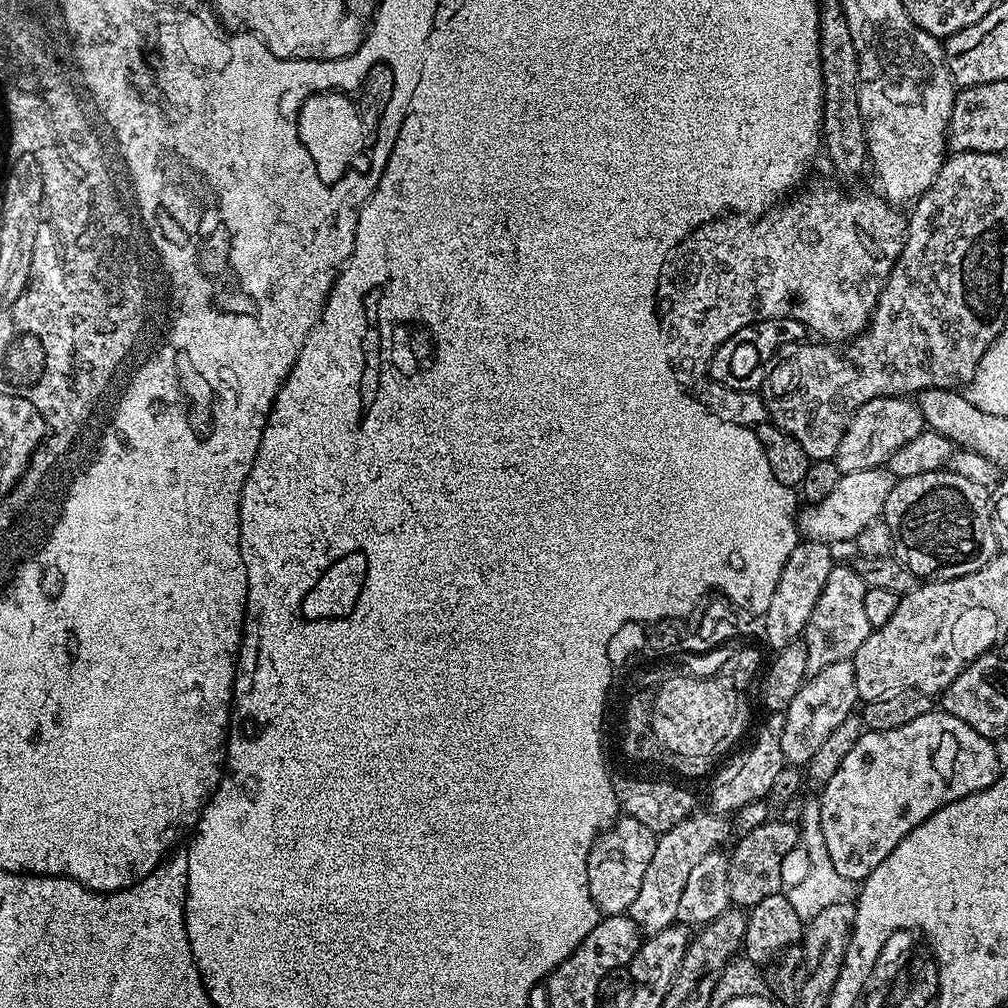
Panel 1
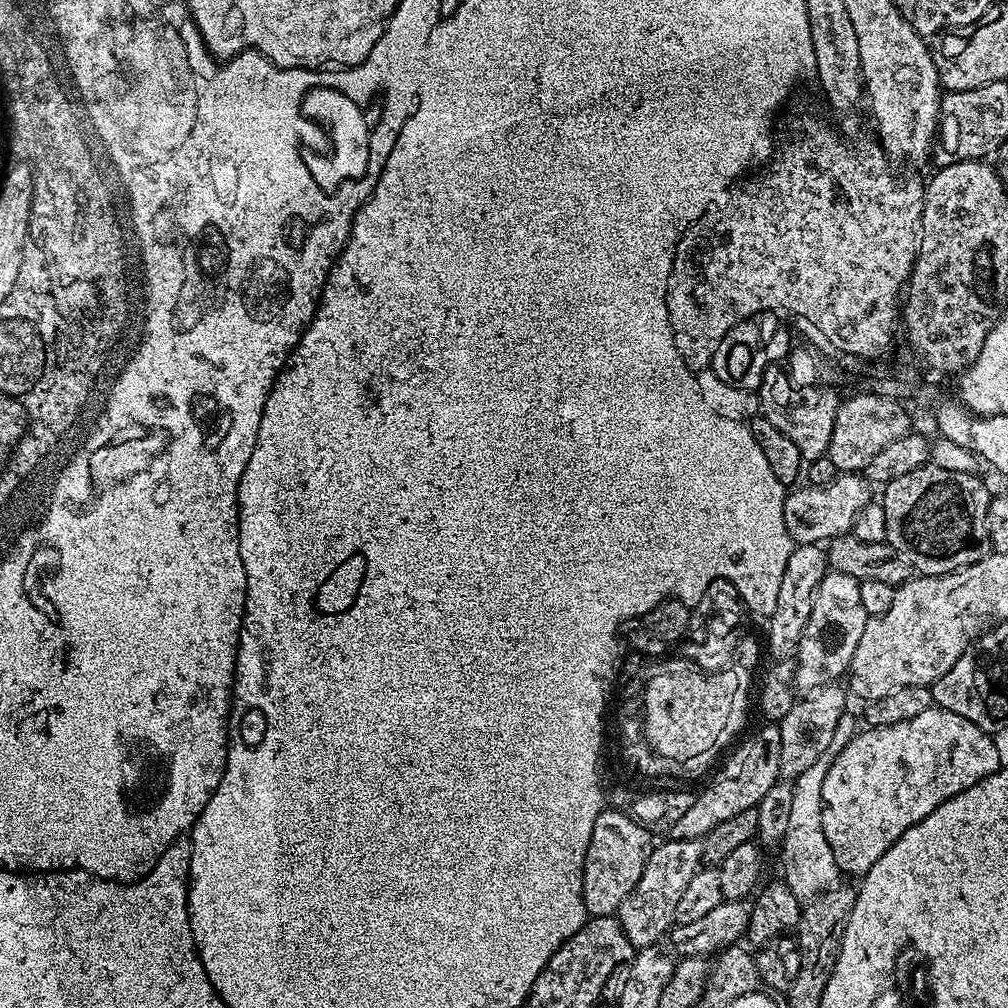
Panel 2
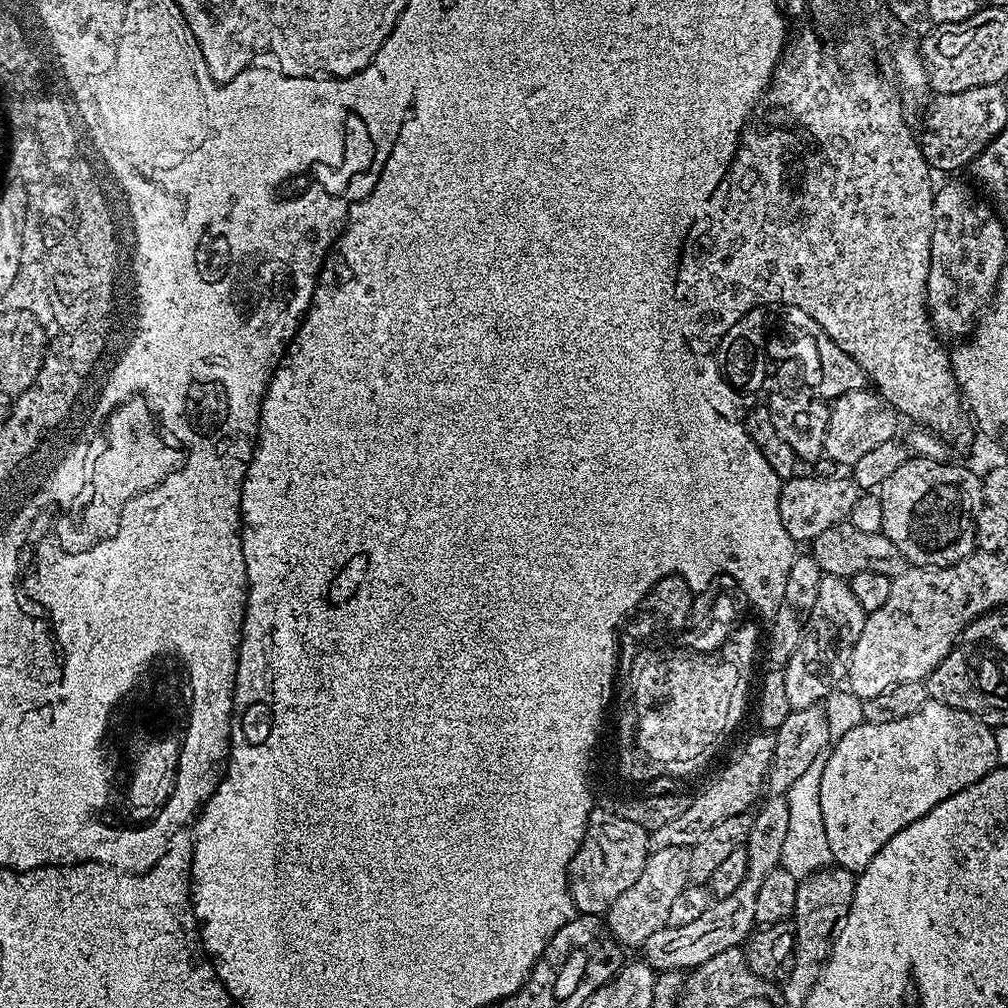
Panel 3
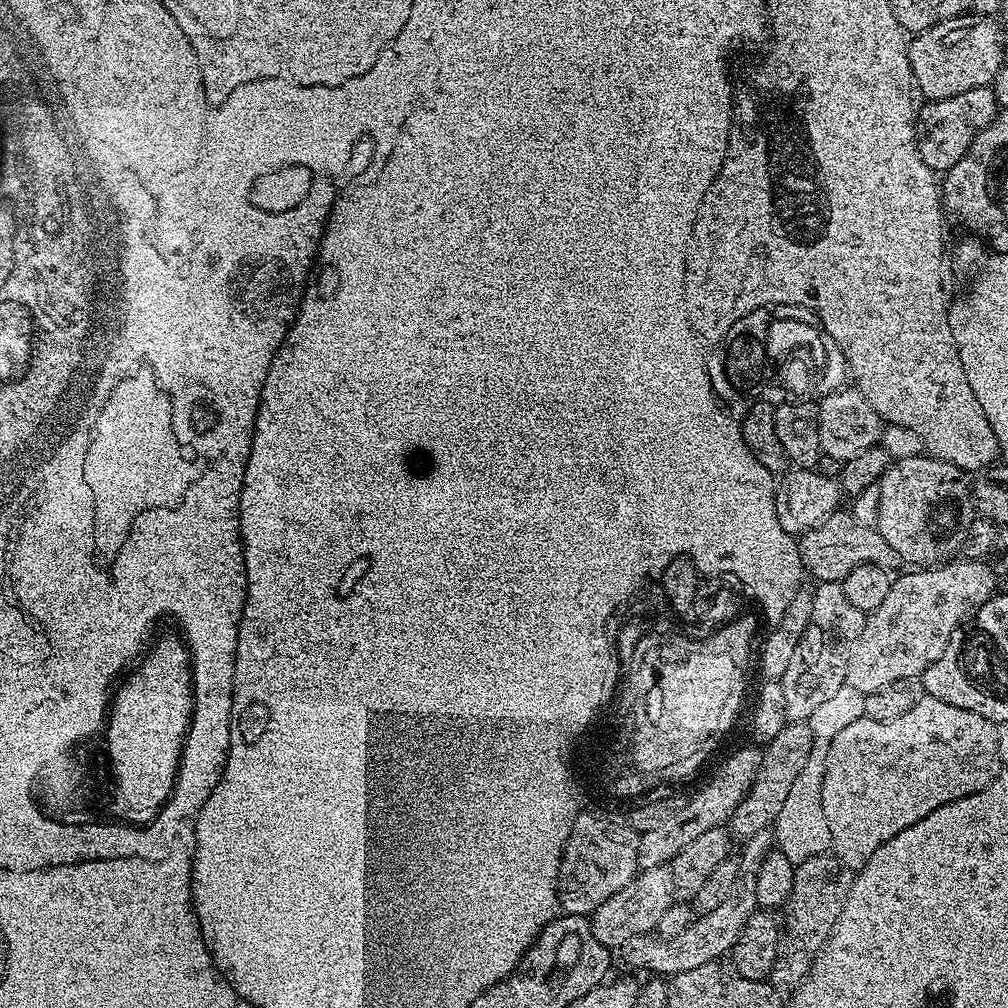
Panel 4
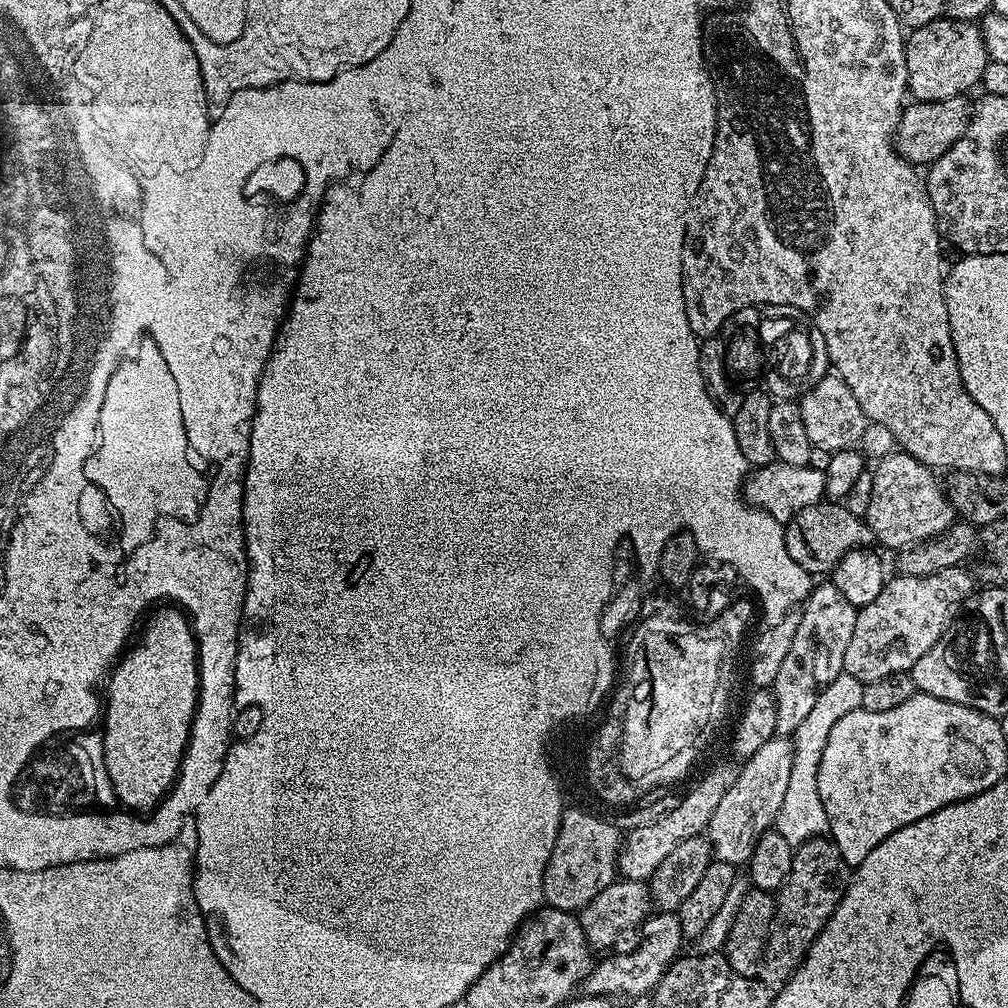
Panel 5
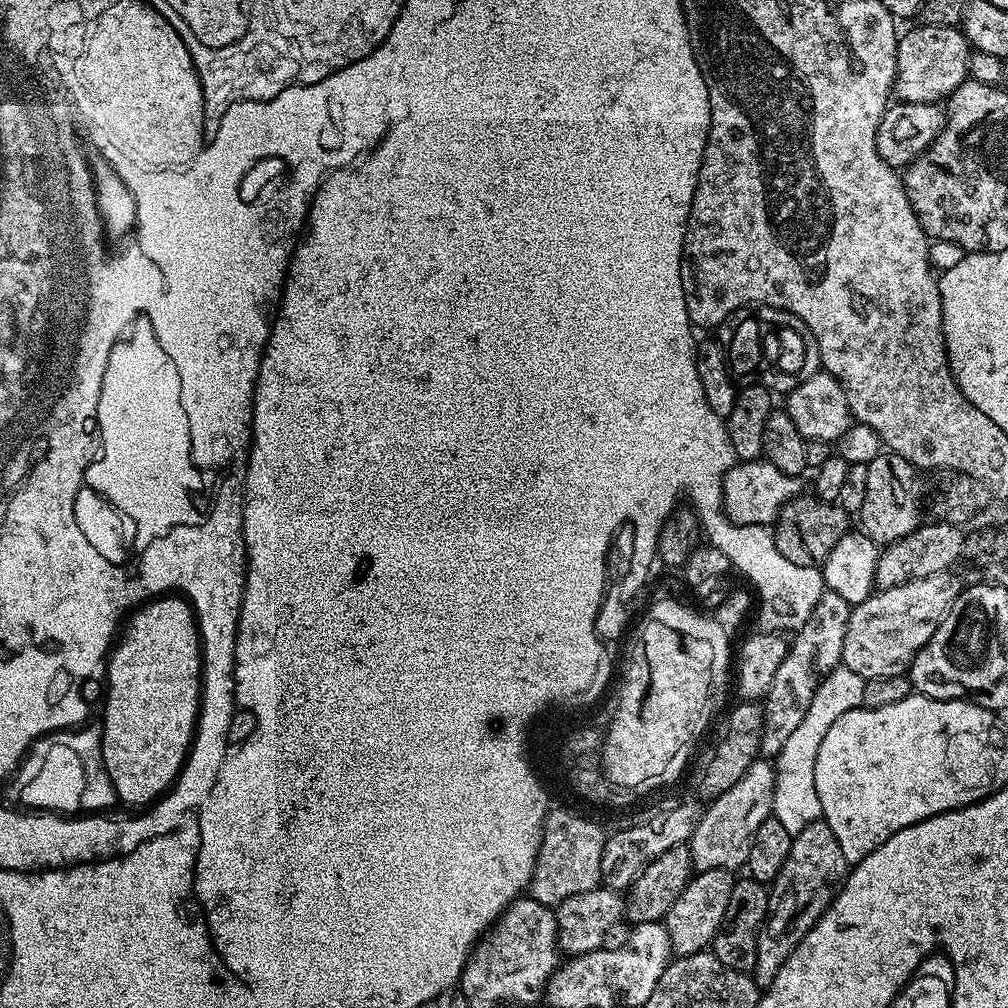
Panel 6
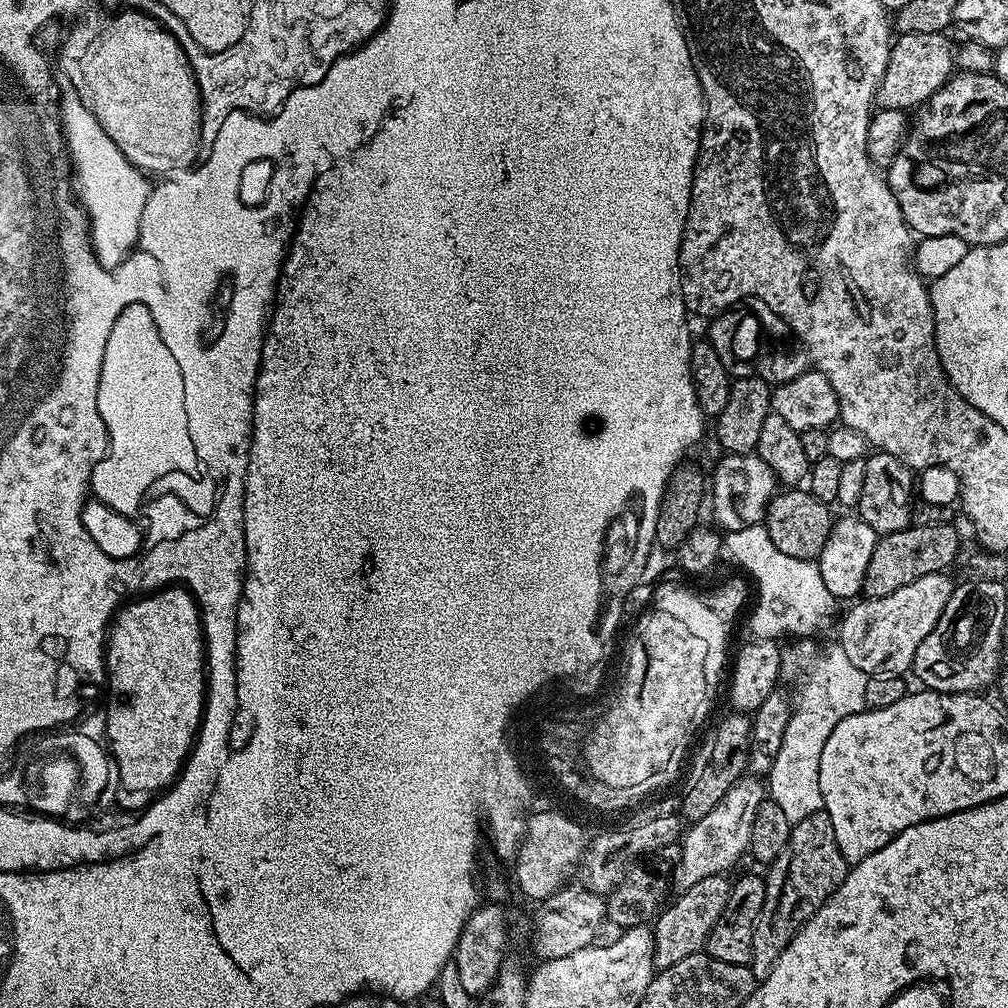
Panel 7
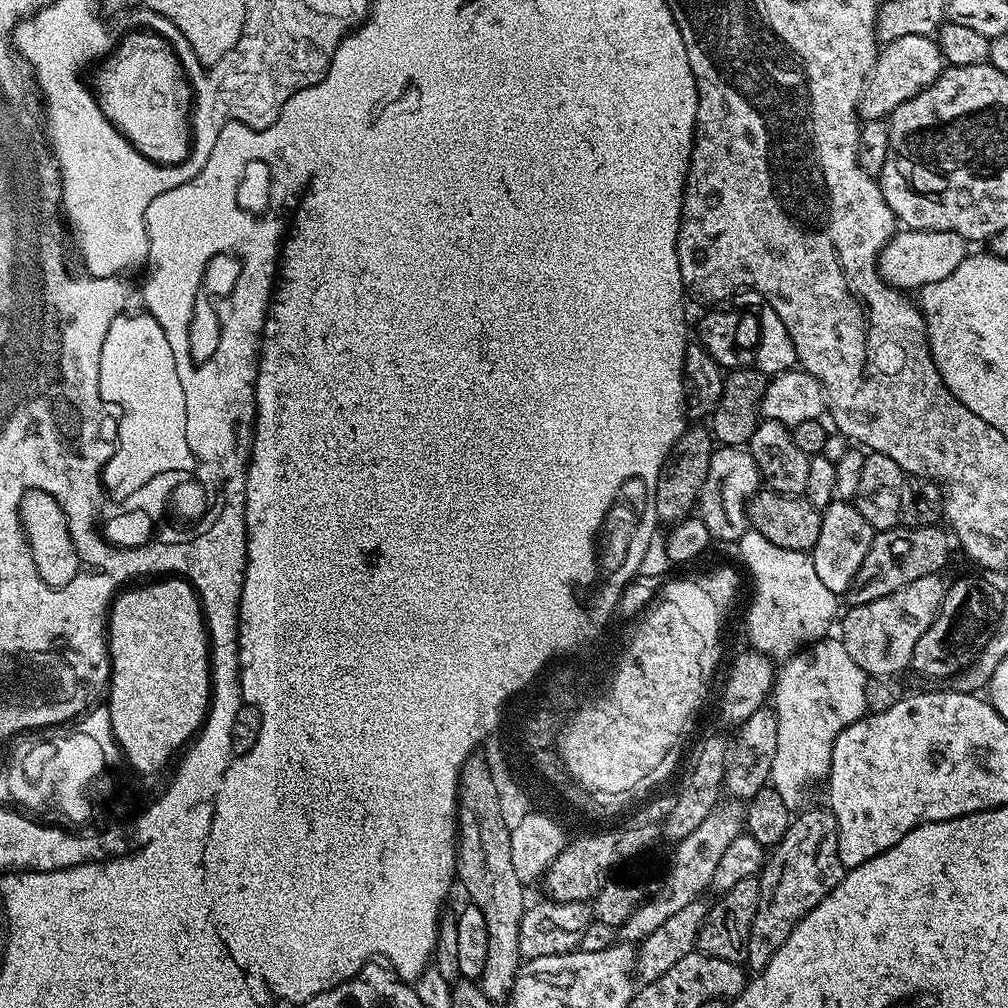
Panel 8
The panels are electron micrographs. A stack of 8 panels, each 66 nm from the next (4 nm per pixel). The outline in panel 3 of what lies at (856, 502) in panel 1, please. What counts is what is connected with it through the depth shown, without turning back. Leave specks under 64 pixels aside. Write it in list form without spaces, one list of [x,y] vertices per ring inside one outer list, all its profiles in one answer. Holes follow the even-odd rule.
[[[797,474],[783,481],[778,498],[778,514],[782,514],[782,526],[786,526],[786,534],[797,542],[810,542],[822,534],[822,530],[830,530],[830,526],[843,524],[854,510],[854,502],[858,489],[851,478],[817,477],[813,474]]]

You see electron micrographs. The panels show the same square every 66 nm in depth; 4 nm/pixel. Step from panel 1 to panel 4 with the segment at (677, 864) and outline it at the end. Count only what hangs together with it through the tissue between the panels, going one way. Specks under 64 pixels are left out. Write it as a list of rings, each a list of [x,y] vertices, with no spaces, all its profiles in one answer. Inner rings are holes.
[[[667,867],[646,868],[637,871],[636,877],[629,884],[622,886],[618,894],[606,898],[602,906],[598,906],[592,913],[592,929],[594,938],[602,942],[610,950],[619,950],[622,942],[628,941],[635,936],[646,936],[656,932],[658,918],[666,914],[666,910],[674,902],[674,887],[672,873]]]

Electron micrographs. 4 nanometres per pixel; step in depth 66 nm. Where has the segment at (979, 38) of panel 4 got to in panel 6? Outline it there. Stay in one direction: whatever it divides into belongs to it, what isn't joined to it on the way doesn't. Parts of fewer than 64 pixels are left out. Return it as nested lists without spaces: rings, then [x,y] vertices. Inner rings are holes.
[[[921,23],[899,37],[896,45],[896,86],[894,96],[900,102],[934,104],[947,101],[958,85],[969,79],[970,45],[956,26]]]

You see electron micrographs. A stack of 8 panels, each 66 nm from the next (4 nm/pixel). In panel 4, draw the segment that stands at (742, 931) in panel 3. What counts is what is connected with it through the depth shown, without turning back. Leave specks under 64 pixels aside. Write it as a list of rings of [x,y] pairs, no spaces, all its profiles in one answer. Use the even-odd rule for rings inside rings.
[[[771,827],[758,830],[758,834],[747,837],[743,841],[744,849],[738,853],[738,878],[734,878],[728,897],[722,906],[709,912],[701,912],[693,919],[692,925],[682,934],[663,937],[659,934],[635,936],[622,942],[618,950],[618,960],[629,964],[632,968],[645,968],[648,974],[659,974],[668,978],[682,974],[682,970],[694,970],[694,966],[706,966],[706,962],[727,957],[732,951],[734,942],[738,942],[738,934],[742,934],[742,926],[751,912],[756,911],[756,895],[758,894],[758,874],[756,873],[768,852],[774,848],[774,832]]]

